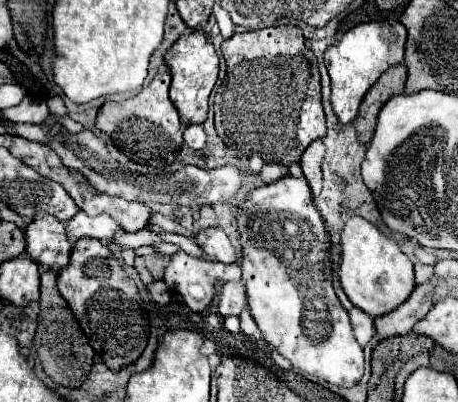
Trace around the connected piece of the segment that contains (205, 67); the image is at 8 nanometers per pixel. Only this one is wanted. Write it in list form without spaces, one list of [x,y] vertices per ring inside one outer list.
[[[195,30],[187,36],[181,36],[167,50],[165,64],[169,66],[169,72],[173,76],[169,94],[171,94],[175,108],[179,110],[181,124],[183,126],[203,124],[207,118],[207,100],[209,100],[209,94],[211,94],[211,90],[217,82],[217,76],[219,76],[219,58],[215,54],[213,44],[209,42],[209,38],[201,30]]]

